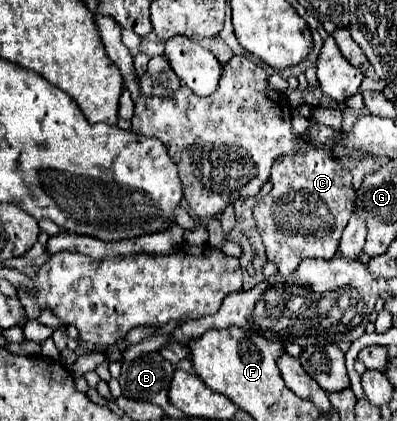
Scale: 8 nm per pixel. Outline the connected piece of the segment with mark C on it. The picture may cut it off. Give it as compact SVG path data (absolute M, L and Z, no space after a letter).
M309 128L299 138L303 140L303 150L299 150L293 156L283 156L283 158L279 158L279 162L275 162L275 166L271 170L273 188L267 196L257 200L257 204L253 208L255 226L265 244L267 260L277 264L281 276L291 274L299 266L299 262L305 258L323 258L323 260L333 258L339 248L343 228L347 226L349 216L353 214L355 190L351 184L351 172L333 156L331 146L323 146L323 148L309 146L309 142L307 142Z

